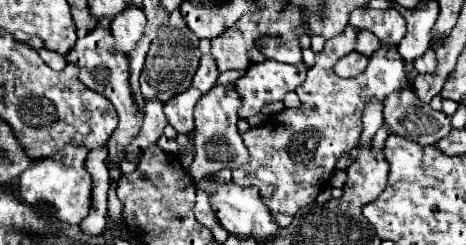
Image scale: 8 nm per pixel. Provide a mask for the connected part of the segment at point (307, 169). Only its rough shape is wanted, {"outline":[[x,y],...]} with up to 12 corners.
{"outline":[[325,42],[297,88],[301,108],[243,134],[257,186],[285,228],[357,146],[369,100],[409,88],[397,48],[363,76],[333,72]]}

